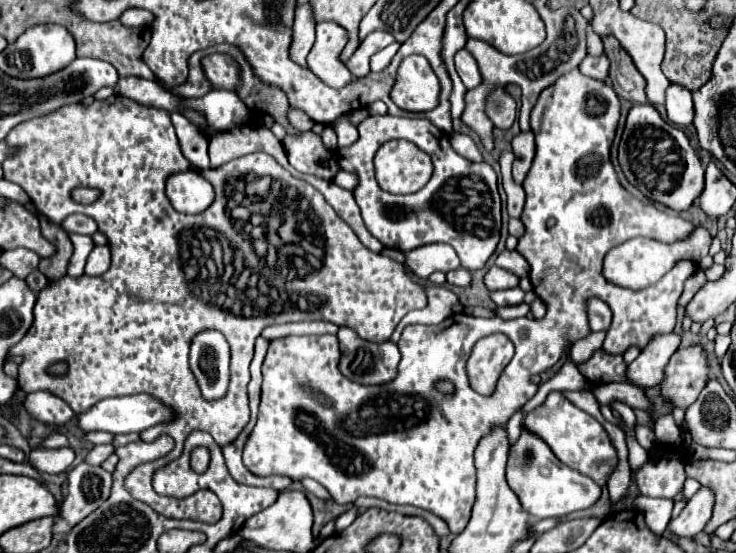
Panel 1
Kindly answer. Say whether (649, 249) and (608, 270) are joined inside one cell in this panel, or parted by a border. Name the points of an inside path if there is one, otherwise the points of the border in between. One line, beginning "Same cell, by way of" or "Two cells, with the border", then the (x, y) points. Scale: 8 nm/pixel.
Same cell, by way of (637, 274)

